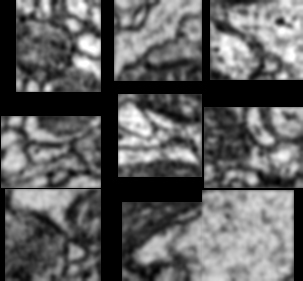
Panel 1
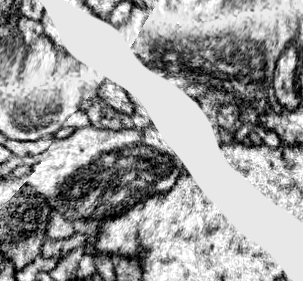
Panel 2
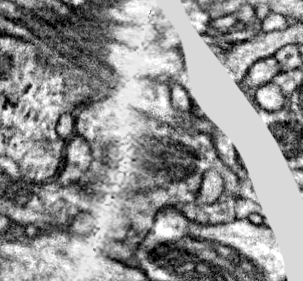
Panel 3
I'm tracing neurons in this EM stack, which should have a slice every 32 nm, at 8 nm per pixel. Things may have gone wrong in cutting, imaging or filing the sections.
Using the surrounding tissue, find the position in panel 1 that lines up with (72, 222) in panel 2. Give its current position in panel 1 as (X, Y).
(84, 247)

